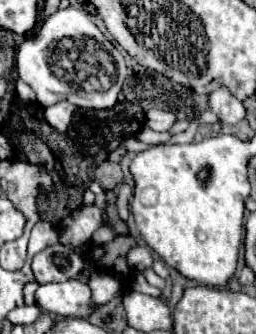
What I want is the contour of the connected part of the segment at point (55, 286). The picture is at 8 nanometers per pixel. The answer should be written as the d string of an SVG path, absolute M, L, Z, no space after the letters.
M79 278L43 284L37 288L35 298L37 298L39 308L57 316L87 318L95 310L91 302L91 290Z

